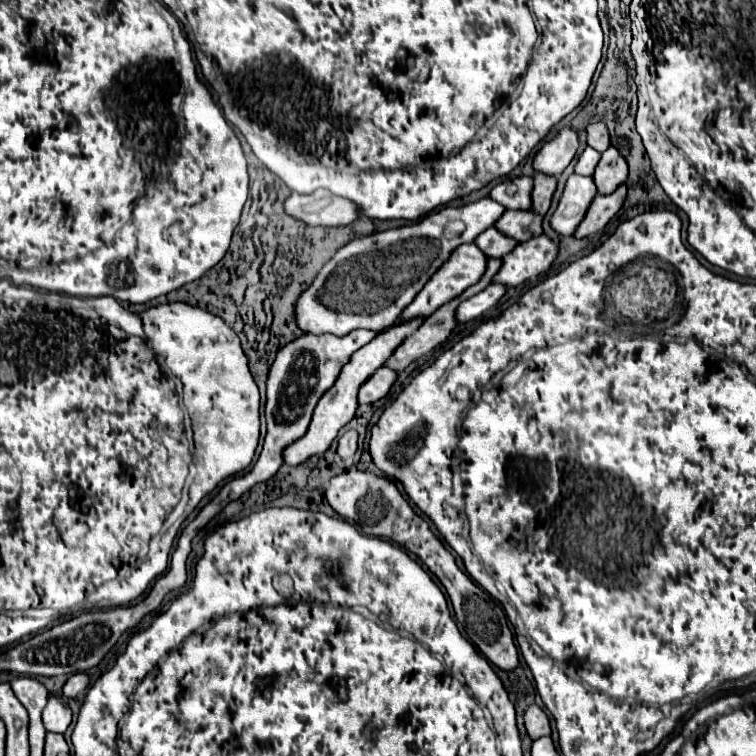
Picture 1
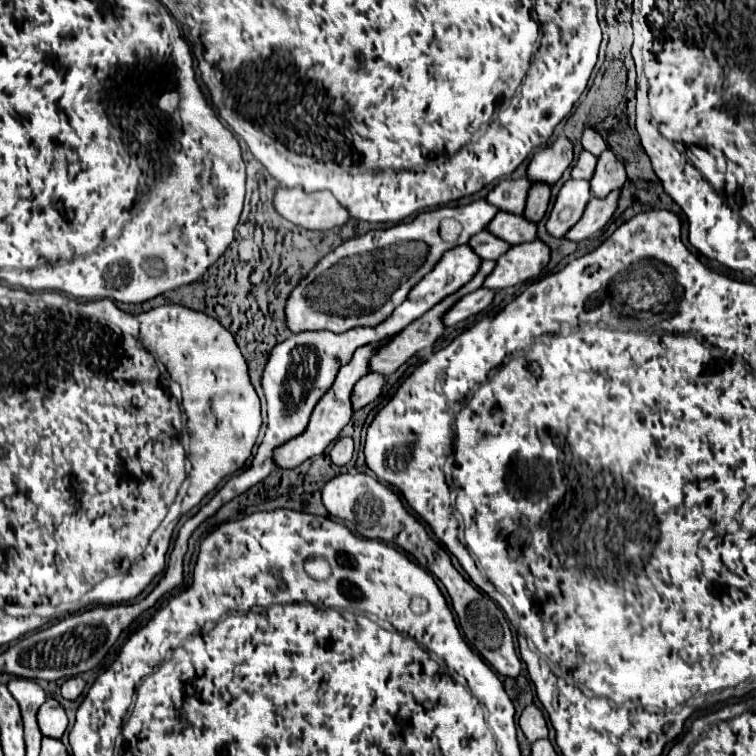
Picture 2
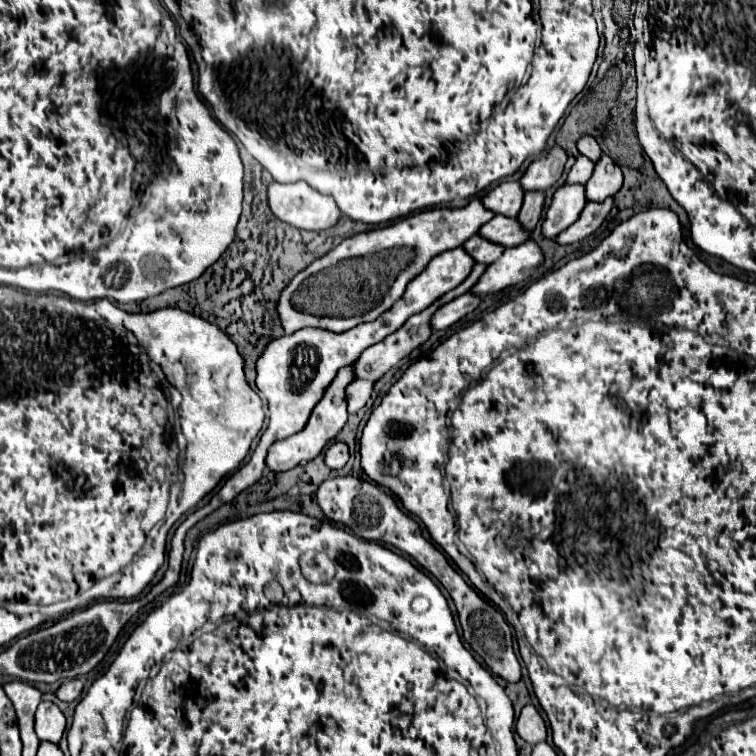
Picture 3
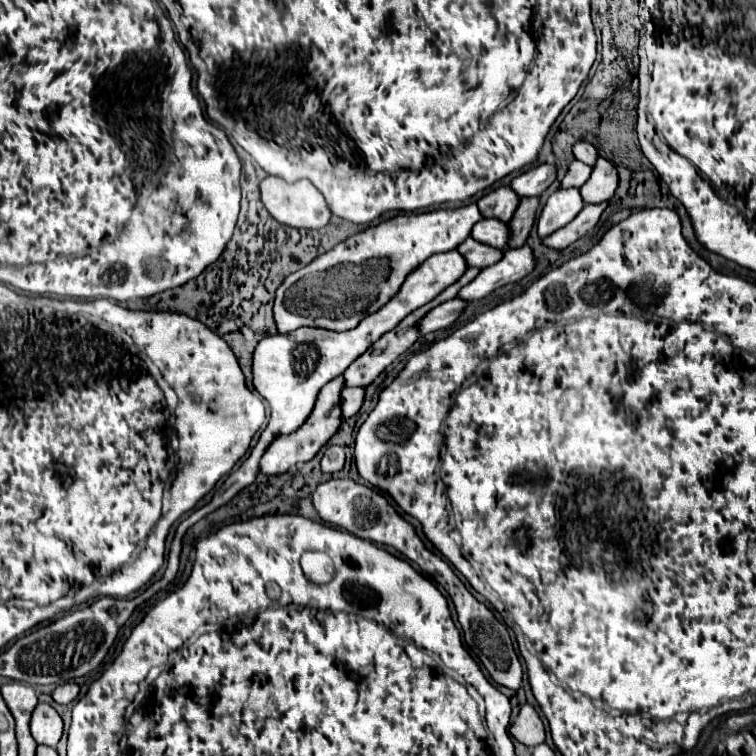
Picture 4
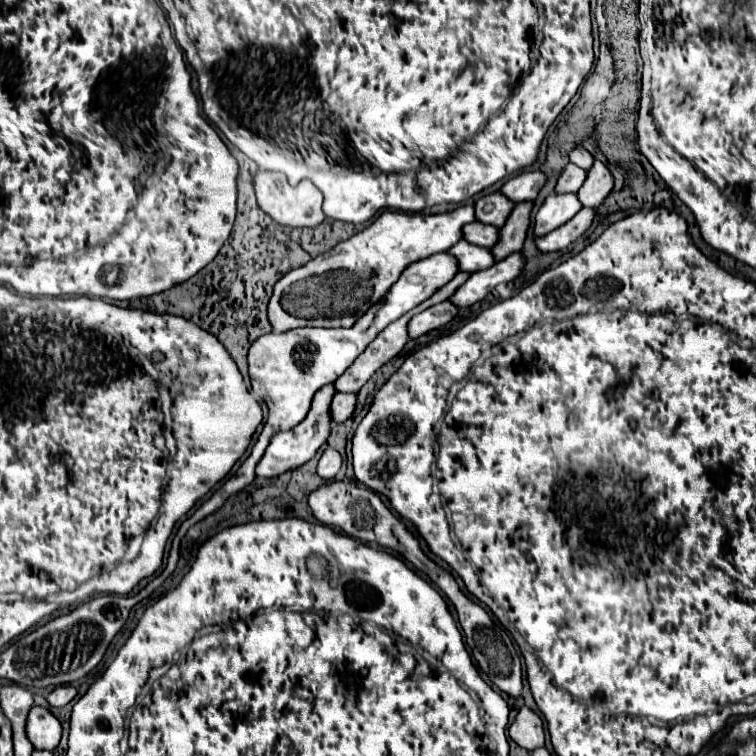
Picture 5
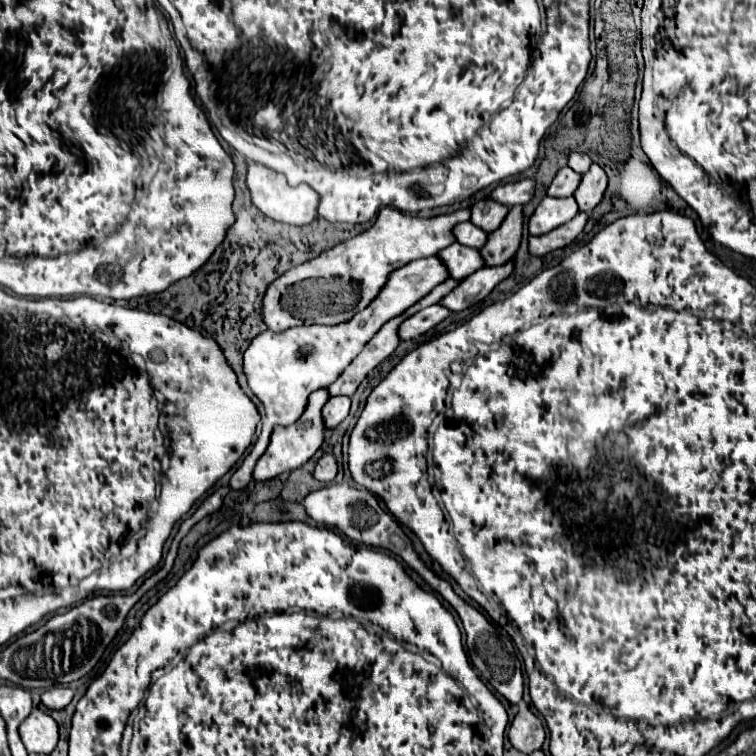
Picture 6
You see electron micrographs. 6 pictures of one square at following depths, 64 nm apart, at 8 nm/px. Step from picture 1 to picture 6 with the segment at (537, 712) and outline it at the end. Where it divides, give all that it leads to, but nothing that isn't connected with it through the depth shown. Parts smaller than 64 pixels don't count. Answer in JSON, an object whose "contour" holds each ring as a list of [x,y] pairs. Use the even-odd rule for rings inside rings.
{"contour":[[[522,704],[512,726],[508,728],[508,740],[512,742],[512,746],[520,752],[534,752],[538,748],[542,748],[544,744],[544,726],[540,722],[540,718],[526,706]]]}

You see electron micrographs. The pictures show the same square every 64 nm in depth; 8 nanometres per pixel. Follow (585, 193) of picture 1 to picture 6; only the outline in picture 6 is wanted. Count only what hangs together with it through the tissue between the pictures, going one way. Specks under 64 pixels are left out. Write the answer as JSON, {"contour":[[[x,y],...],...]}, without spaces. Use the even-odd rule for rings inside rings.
{"contour":[[[546,196],[540,202],[540,206],[536,208],[536,212],[532,214],[528,230],[532,236],[546,234],[546,232],[562,226],[562,222],[572,220],[574,214],[578,214],[578,204],[576,204],[574,196],[568,196],[568,198]]]}

